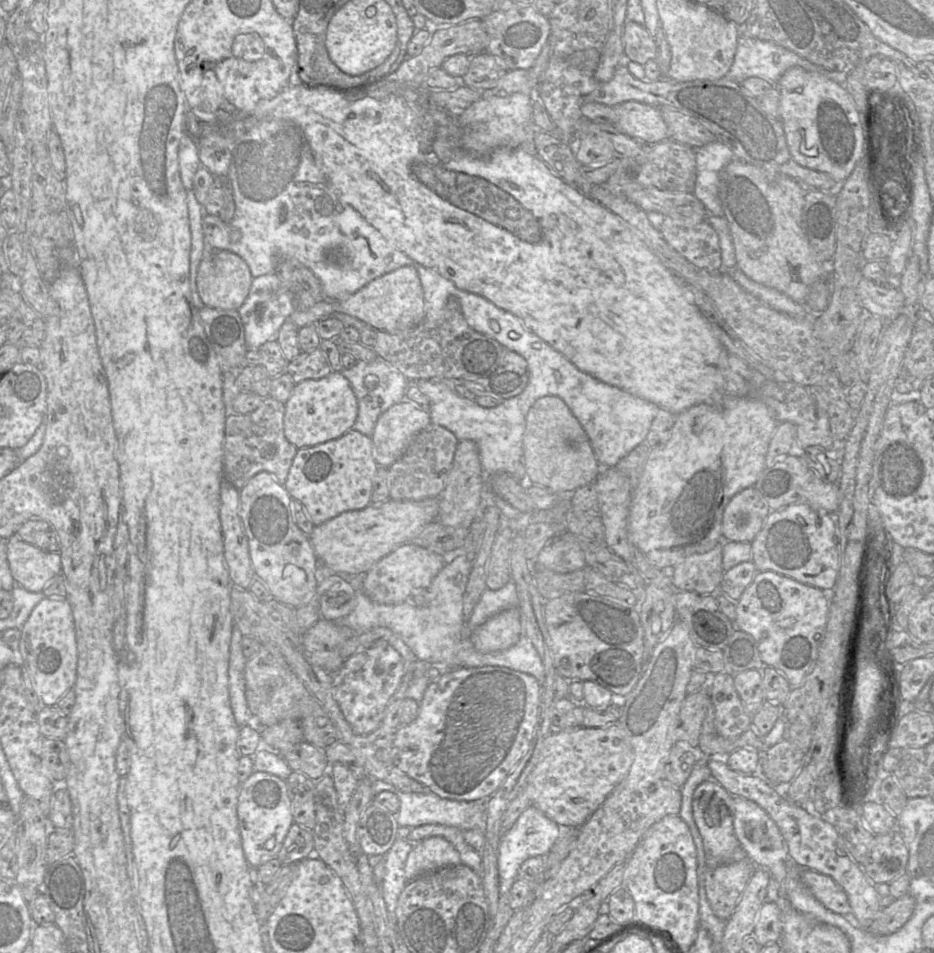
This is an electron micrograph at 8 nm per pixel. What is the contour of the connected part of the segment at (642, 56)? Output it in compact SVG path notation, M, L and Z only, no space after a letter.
M626 21L622 33L623 52L628 60L645 64L654 60L656 43L644 25L633 21Z

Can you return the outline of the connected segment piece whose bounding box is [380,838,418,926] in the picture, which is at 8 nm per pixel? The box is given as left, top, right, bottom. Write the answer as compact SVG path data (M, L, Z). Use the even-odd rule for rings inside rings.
M397 838L383 857L385 860L385 876L380 884L380 889L390 921L395 926L397 926L396 907L398 899L408 884L405 872L406 860L417 843Z

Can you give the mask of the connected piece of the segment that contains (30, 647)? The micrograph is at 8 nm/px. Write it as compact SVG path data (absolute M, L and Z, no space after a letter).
M44 597L31 611L21 628L20 656L31 681L45 706L56 706L59 699L74 688L78 652L71 606L65 597Z

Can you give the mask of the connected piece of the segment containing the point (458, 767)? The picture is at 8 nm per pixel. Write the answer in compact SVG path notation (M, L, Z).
M498 666L445 671L427 686L415 720L395 730L395 765L441 798L487 800L530 749L538 724L539 705L540 683L531 675Z

